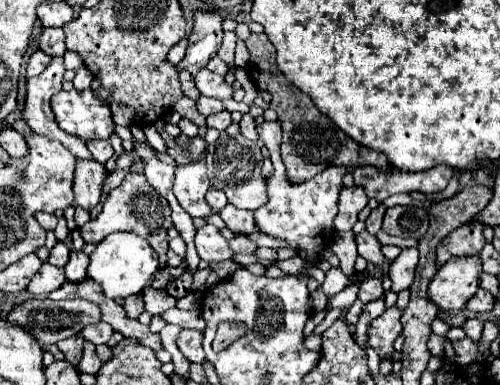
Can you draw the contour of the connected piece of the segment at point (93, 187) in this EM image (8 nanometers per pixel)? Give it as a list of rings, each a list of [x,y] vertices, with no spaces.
[[[78,160],[76,180],[74,180],[74,204],[92,210],[100,202],[102,182],[106,178],[106,168],[94,160]]]

